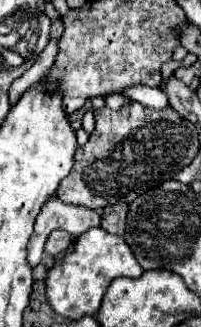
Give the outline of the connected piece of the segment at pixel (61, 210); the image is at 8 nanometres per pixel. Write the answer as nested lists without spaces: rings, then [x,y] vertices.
[[[53,194],[53,198],[49,198],[49,202],[45,202],[45,206],[41,208],[37,222],[35,222],[35,230],[33,236],[29,240],[29,264],[35,268],[41,260],[43,254],[43,244],[49,236],[49,232],[69,226],[69,234],[71,236],[79,236],[83,232],[87,232],[91,226],[99,226],[101,224],[101,216],[95,210],[89,210],[85,206],[73,206],[73,204],[65,204],[57,198],[57,194]]]

